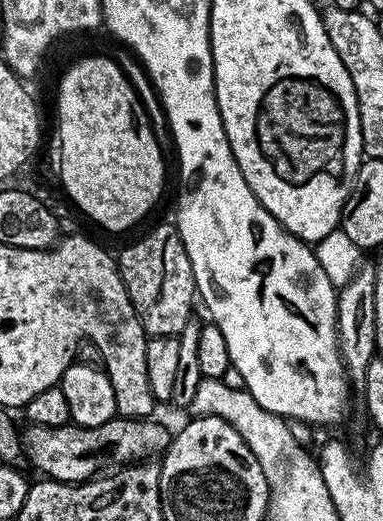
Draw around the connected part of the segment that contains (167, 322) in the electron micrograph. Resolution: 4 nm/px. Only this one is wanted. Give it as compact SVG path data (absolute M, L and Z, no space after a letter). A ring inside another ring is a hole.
M176 224L155 226L138 241L131 242L122 251L121 257L119 253L116 262L146 334L149 337L178 336L194 316L193 301L195 305L197 284L191 271L191 259Z

